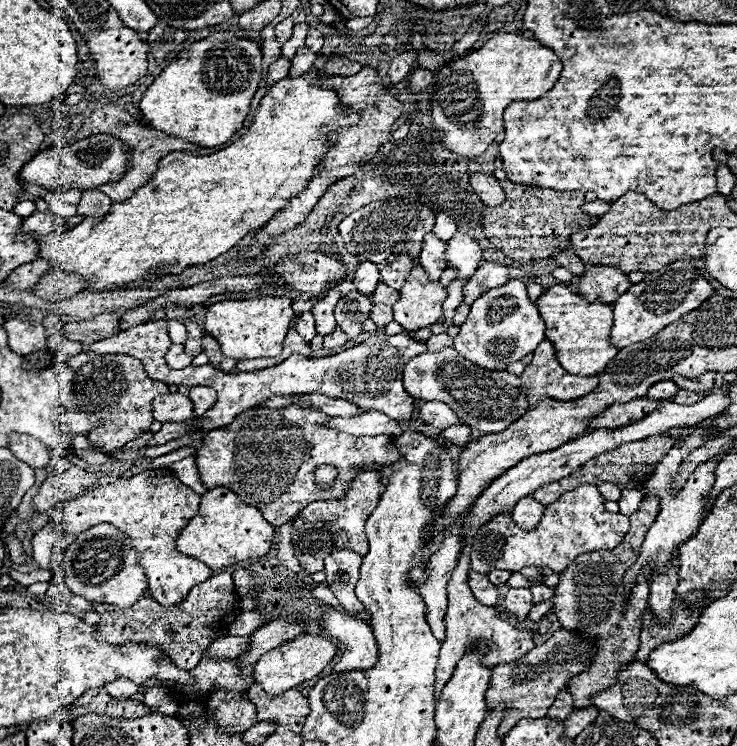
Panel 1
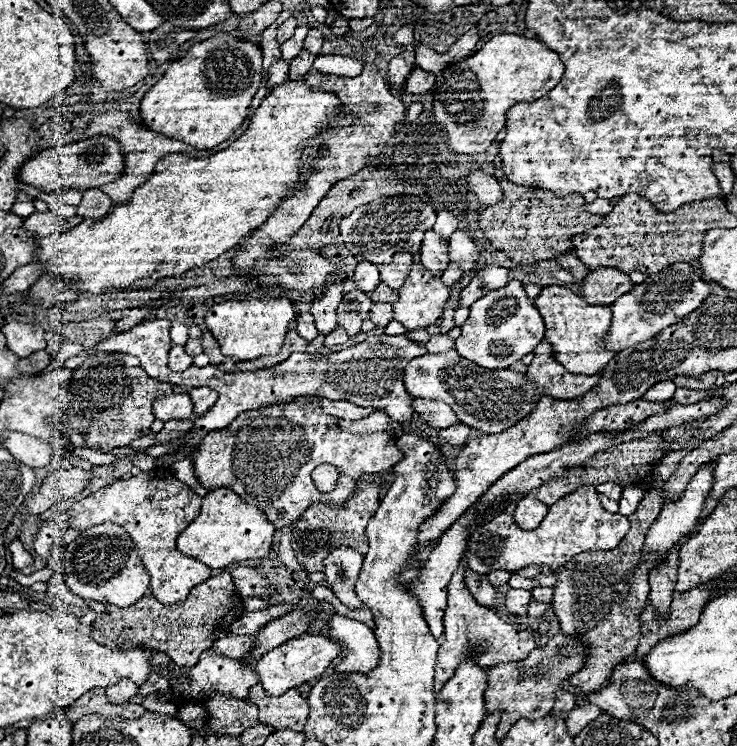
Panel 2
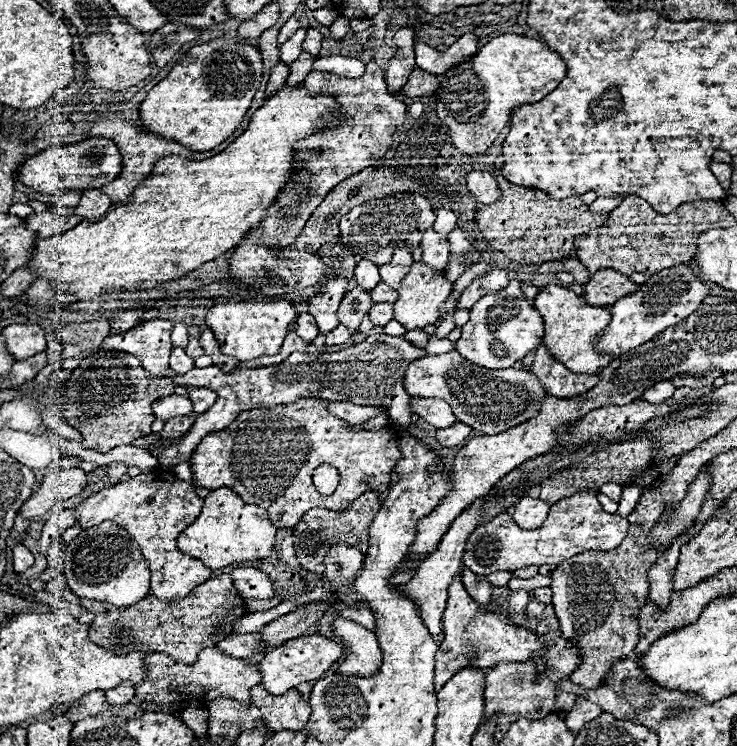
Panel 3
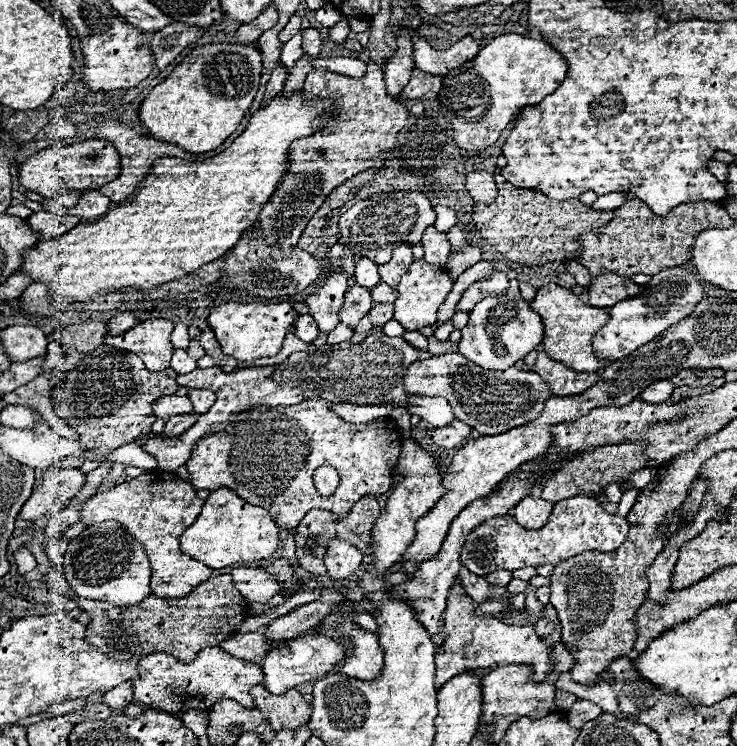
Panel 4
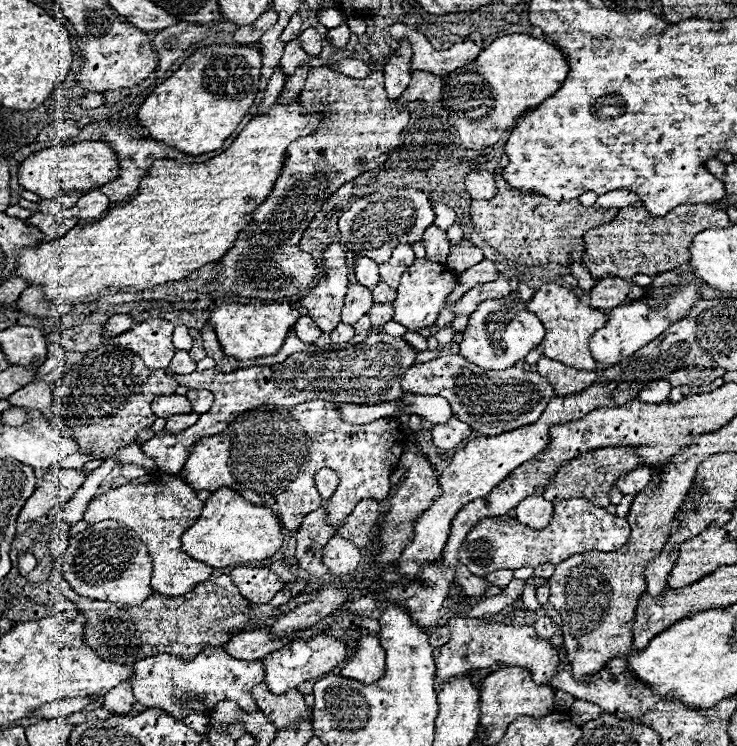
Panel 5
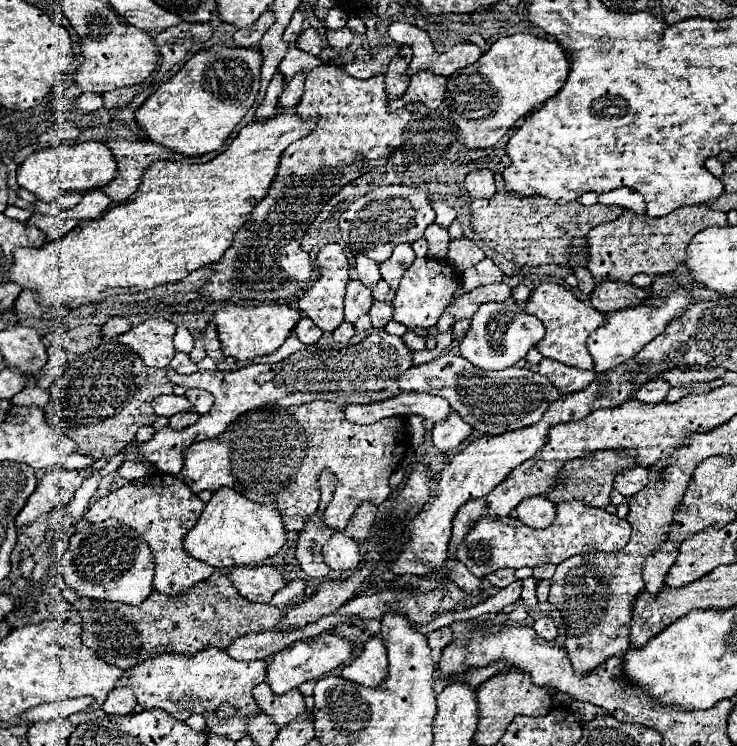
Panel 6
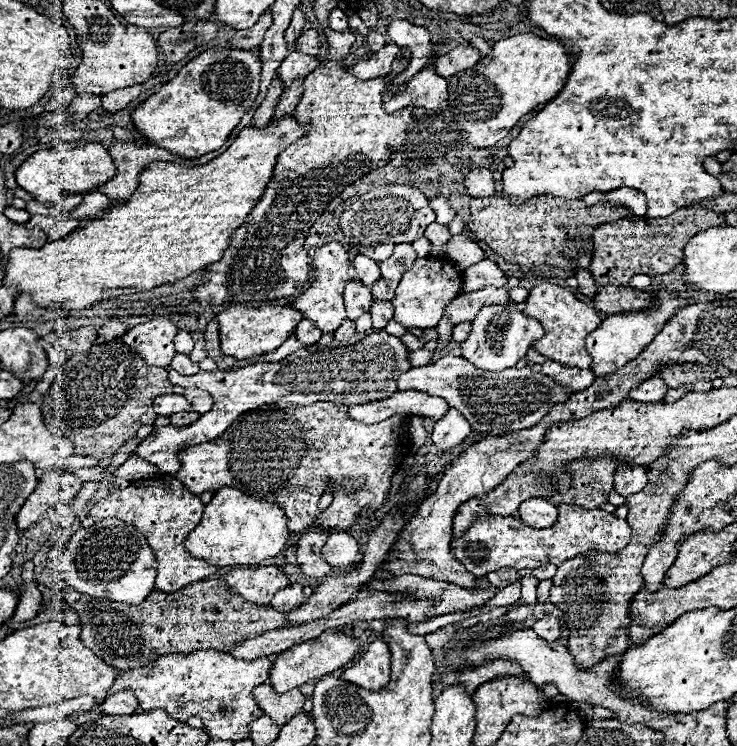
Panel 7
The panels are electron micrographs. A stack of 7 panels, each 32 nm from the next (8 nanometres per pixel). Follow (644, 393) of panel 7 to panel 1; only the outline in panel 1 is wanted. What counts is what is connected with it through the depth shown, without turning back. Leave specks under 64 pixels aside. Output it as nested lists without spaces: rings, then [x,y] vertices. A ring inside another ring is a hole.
[[[672,380],[656,382],[656,384],[648,390],[646,398],[648,398],[648,400],[656,400],[656,402],[660,402],[660,400],[672,400],[672,396],[676,394],[676,390],[678,390],[678,386],[676,386]]]

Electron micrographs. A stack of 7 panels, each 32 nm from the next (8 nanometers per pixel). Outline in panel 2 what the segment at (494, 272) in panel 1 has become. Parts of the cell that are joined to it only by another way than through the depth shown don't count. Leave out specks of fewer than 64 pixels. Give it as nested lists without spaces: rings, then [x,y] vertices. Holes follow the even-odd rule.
[[[486,264],[486,268],[482,272],[478,272],[472,278],[472,282],[462,290],[460,306],[470,308],[480,296],[484,296],[484,292],[504,288],[504,284],[508,284],[508,270],[492,266],[492,264]]]

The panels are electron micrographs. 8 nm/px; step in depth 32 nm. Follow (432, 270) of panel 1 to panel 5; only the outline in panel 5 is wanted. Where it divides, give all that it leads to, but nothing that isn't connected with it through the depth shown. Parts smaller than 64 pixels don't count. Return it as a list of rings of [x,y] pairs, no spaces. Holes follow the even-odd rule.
[[[434,224],[424,232],[424,244],[426,244],[426,258],[432,262],[446,262],[450,240],[442,228],[436,228]]]

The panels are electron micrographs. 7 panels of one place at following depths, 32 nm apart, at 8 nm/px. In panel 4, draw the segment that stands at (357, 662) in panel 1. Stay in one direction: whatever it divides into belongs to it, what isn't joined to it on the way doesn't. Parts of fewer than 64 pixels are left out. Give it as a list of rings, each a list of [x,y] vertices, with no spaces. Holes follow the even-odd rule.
[[[352,622],[342,624],[340,632],[346,634],[354,644],[352,656],[346,658],[346,664],[342,666],[342,674],[362,680],[374,680],[376,676],[380,676],[384,668],[384,652],[378,646],[378,636],[372,632],[364,632]]]

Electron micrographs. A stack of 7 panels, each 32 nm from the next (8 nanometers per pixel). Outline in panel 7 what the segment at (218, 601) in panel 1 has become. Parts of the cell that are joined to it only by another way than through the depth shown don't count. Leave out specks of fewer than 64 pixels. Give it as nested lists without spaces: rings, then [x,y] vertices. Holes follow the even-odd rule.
[[[200,580],[174,594],[154,590],[138,606],[84,596],[72,588],[64,590],[64,600],[68,608],[76,610],[80,616],[80,640],[108,666],[126,672],[148,666],[152,660],[158,660],[164,654],[194,650],[218,650],[230,654],[230,650],[248,636],[258,636],[288,626],[286,614],[274,610],[272,606],[244,602],[220,580]]]

